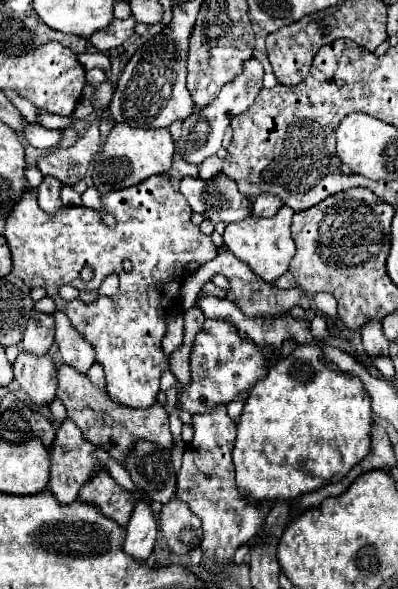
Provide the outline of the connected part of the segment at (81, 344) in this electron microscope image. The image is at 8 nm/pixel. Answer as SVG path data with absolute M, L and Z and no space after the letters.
M56 310L54 314L54 326L56 326L56 342L62 354L62 360L72 366L74 370L88 372L88 368L94 364L94 350L92 346L70 326L70 320L64 312Z

